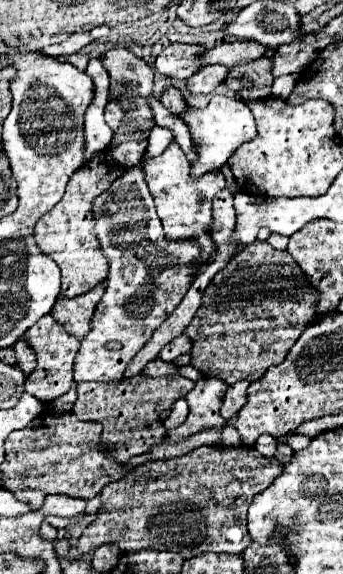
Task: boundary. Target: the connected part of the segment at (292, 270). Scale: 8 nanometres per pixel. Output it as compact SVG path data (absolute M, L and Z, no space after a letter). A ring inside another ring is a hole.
M254 240L204 290L202 306L186 328L194 342L190 364L204 376L220 378L228 384L242 378L258 380L270 366L284 362L298 334L316 320L314 302L316 294L290 254ZM262 282L274 282L274 288L266 288Z

